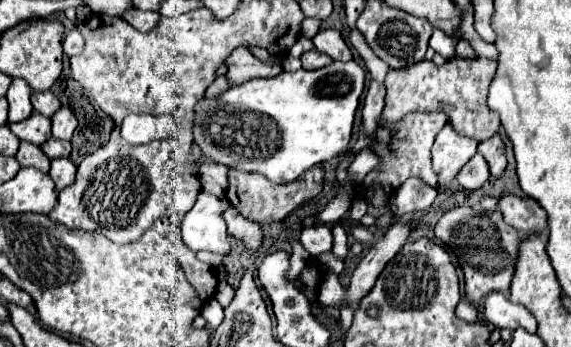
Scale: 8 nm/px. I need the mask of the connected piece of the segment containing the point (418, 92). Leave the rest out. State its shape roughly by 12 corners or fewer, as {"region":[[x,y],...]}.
{"region":[[493,59],[389,71],[383,121],[443,111],[459,135],[501,127],[485,105]]}

